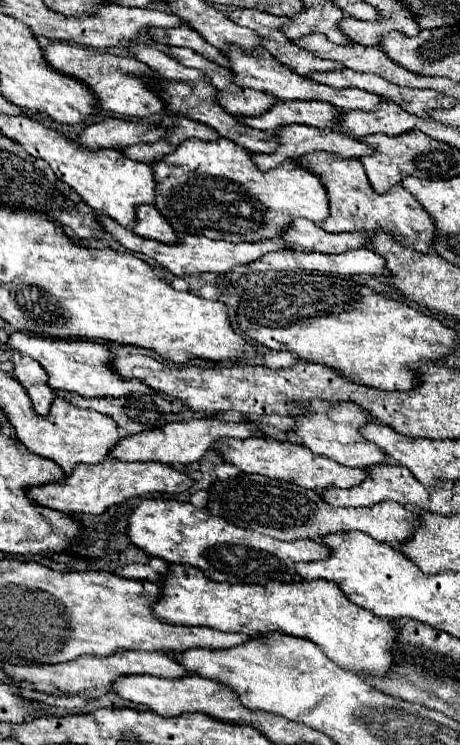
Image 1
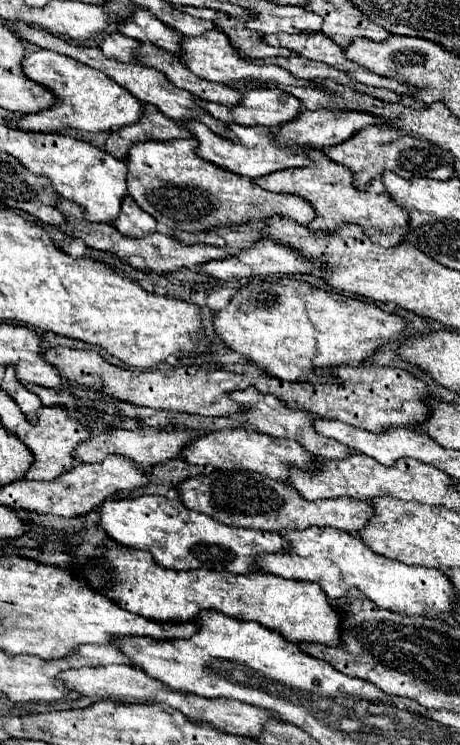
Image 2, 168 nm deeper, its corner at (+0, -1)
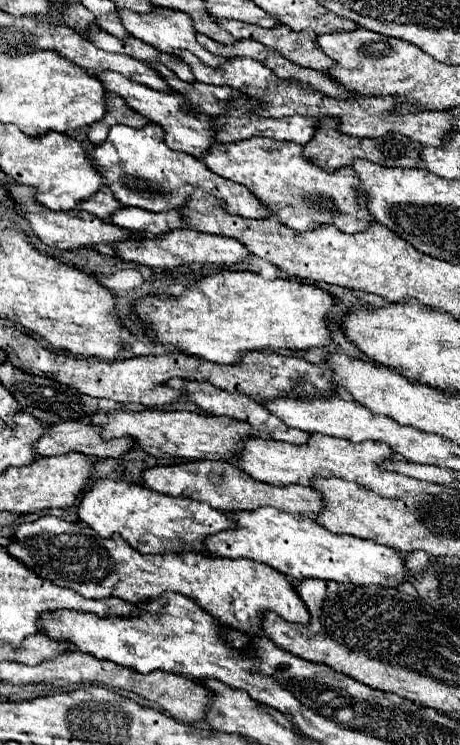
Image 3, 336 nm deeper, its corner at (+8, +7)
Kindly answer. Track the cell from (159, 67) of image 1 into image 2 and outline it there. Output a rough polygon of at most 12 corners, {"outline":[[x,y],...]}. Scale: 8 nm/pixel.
{"outline":[[119,32],[107,34],[97,44],[107,58],[137,62],[137,40]]}

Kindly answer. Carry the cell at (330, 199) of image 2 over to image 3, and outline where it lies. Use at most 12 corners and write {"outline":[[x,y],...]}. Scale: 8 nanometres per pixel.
{"outline":[[215,142],[203,158],[297,232],[371,226],[351,166],[303,146]]}

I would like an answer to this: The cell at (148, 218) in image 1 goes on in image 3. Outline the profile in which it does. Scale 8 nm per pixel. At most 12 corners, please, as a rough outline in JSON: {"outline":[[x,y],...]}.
{"outline":[[103,186],[79,206],[89,214],[111,222],[119,208],[111,188]]}

